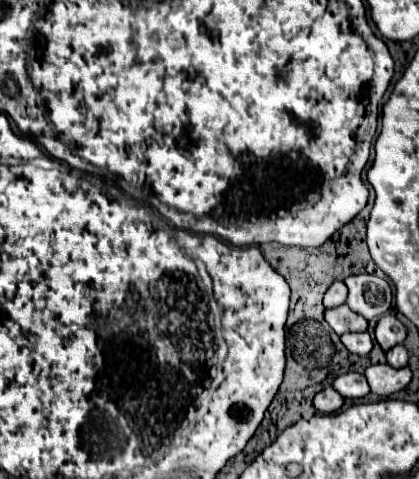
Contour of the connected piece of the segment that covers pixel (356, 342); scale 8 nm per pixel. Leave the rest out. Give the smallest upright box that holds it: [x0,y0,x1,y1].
[341,333,373,355]

